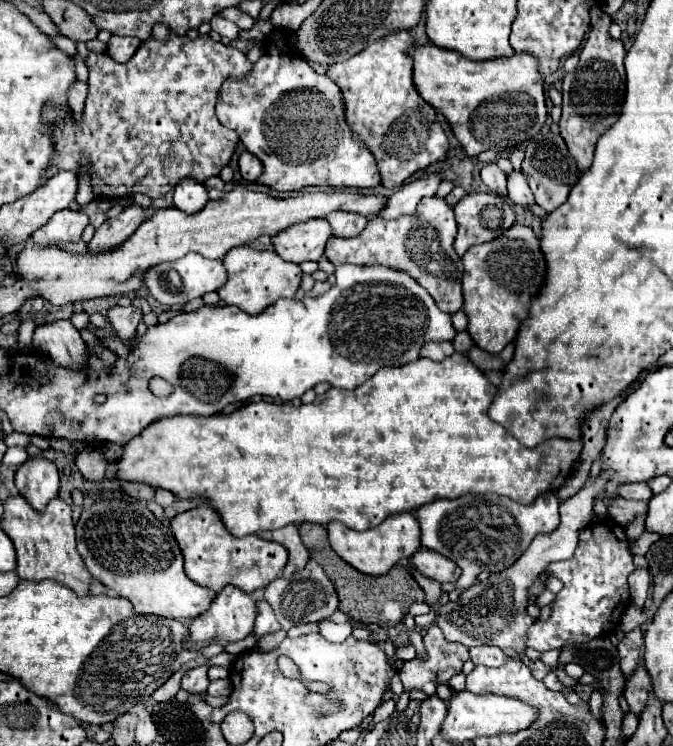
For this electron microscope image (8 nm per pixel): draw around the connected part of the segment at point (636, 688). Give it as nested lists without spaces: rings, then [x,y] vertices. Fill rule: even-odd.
[[[640,664],[636,674],[632,676],[632,682],[628,684],[628,688],[624,688],[624,698],[630,704],[630,712],[634,712],[638,718],[640,718],[640,714],[646,708],[648,698],[650,698],[650,680],[646,674],[648,674],[646,668]]]

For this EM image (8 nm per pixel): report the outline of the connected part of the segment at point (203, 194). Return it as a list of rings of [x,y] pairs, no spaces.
[[[182,180],[174,188],[174,206],[186,214],[196,214],[208,202],[208,190],[200,182]]]

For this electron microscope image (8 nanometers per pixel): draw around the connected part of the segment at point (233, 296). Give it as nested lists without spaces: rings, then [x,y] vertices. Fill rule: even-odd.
[[[248,246],[232,248],[224,256],[228,270],[228,282],[218,290],[220,300],[230,306],[238,306],[248,314],[260,314],[266,306],[274,304],[278,298],[294,298],[296,290],[302,284],[302,270],[298,264],[282,260],[274,250],[254,250]]]

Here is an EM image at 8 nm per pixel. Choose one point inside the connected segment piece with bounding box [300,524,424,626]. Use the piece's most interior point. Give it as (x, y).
(384, 600)

